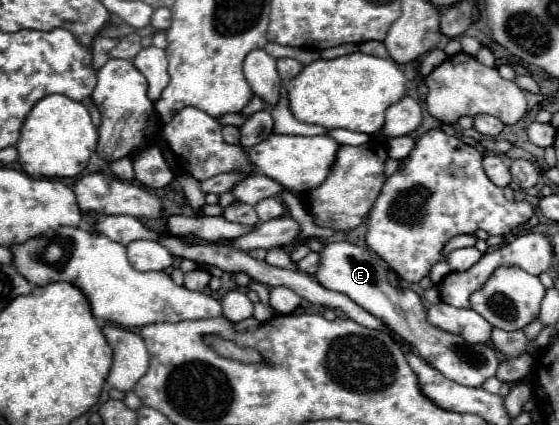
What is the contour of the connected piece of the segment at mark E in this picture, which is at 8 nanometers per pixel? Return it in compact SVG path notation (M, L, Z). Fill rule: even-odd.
M341 241L341 243L327 243L323 247L323 251L319 253L319 257L321 257L321 261L319 261L319 269L315 273L315 279L325 289L345 293L347 297L357 301L357 305L361 305L363 309L367 309L375 317L381 317L391 327L391 331L395 335L409 341L411 347L431 367L441 371L447 379L467 385L467 387L481 387L485 379L495 375L495 371L499 367L499 361L495 357L495 349L489 345L475 345L473 347L473 345L461 341L461 337L457 337L457 335L441 333L439 329L433 329L427 323L421 297L411 289L403 289L403 293L401 293L395 287L391 287L391 283L387 279L385 263L375 253L371 253L369 249L361 249L355 243Z

